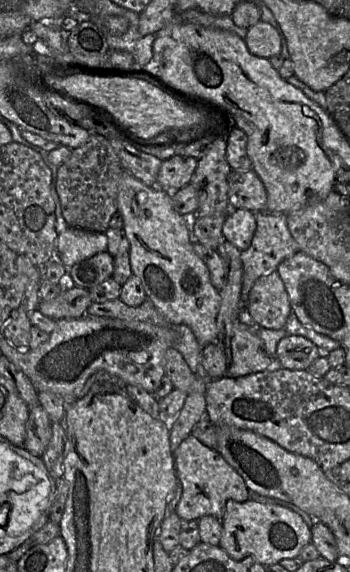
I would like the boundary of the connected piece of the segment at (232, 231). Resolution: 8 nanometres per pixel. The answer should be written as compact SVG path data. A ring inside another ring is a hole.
M243 208L231 209L222 227L224 238L240 251L250 247L255 230L255 213Z

